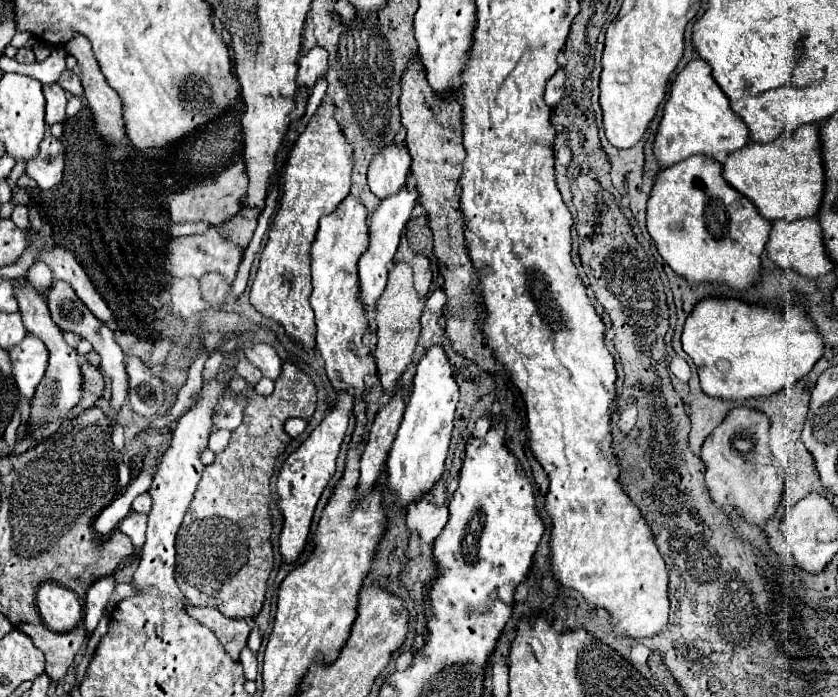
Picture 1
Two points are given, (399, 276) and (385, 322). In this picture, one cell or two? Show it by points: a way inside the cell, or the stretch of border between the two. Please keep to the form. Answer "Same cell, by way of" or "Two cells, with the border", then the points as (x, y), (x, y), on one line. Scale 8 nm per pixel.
Same cell, by way of (403, 294)

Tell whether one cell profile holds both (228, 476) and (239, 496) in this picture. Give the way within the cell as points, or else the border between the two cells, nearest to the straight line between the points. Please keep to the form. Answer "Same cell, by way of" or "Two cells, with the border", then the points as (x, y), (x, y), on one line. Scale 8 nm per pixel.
Same cell, by way of (232, 488)

